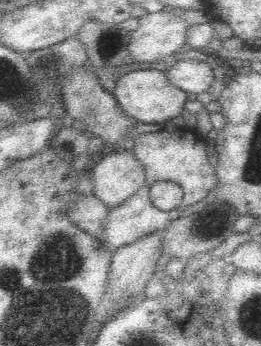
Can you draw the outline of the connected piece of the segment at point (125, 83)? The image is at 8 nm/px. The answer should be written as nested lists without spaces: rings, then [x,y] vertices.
[[[134,70],[124,75],[120,74],[112,90],[118,106],[124,114],[142,124],[164,124],[171,118],[180,116],[186,104],[186,93],[175,87],[168,80],[166,70]]]

